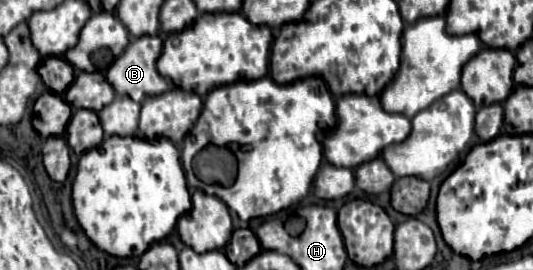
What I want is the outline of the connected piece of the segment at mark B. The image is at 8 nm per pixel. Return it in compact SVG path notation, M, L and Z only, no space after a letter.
M142 35L140 39L132 39L130 45L124 49L124 55L120 55L120 59L116 59L116 63L112 63L112 67L108 67L108 71L106 71L108 83L112 83L116 93L128 95L130 99L134 99L138 103L144 101L146 97L164 93L168 89L168 83L156 69L156 59L160 57L160 51L162 51L162 39L158 35L154 35L154 37Z

